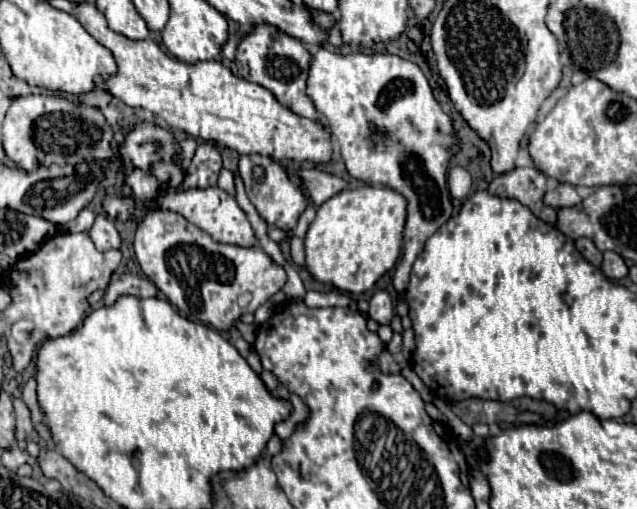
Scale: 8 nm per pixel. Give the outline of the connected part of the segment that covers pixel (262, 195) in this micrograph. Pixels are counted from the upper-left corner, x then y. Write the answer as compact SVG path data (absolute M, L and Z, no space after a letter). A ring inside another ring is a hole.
M251 154L251 156L241 156L241 160L239 160L239 172L241 172L241 178L245 182L247 196L255 204L257 212L261 214L261 218L267 224L277 226L281 230L293 230L295 224L297 224L297 220L299 220L299 216L301 216L301 212L307 208L307 198L301 192L301 188L289 178L289 174L285 172L285 168L279 166L279 164L275 164L269 156ZM255 166L263 166L263 172L265 172L263 184L257 184L257 180L253 176Z

